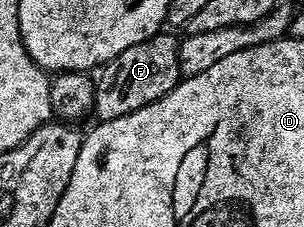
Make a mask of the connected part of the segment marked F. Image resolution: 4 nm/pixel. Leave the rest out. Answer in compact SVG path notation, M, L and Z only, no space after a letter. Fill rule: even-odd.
M161 31L142 43L134 43L122 51L114 60L99 70L100 77L96 82L95 116L100 121L113 121L127 113L138 111L158 99L162 99L169 91L179 85L182 78L178 63L179 40L171 32Z

